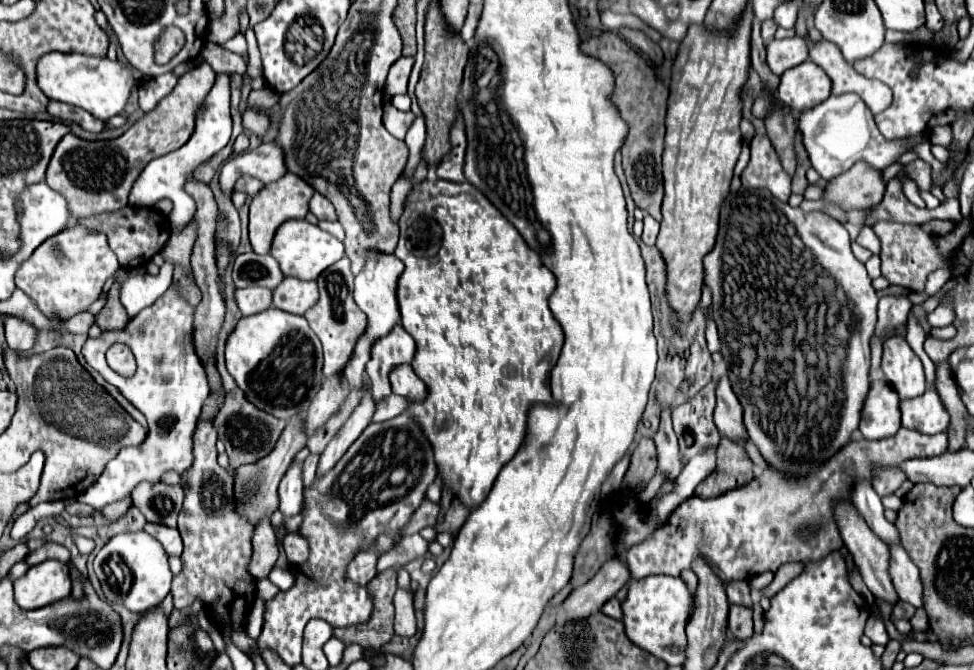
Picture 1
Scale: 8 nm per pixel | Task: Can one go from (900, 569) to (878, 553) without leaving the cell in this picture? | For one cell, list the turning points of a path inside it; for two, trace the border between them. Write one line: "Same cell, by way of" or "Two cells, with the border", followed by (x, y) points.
Two cells, with the border (890, 547), (890, 575), (892, 578), (892, 583), (895, 585), (895, 590), (897, 591), (900, 600)

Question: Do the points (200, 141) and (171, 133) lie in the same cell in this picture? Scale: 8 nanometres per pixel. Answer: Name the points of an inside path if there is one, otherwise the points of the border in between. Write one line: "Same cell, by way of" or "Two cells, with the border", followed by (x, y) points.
Two cells, with the border (138, 177), (151, 160), (160, 158), (165, 154), (170, 154), (189, 141), (196, 126), (196, 113), (212, 88)

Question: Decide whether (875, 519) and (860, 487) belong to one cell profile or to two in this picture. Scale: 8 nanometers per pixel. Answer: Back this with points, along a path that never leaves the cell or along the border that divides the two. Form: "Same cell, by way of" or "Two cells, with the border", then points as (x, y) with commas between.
Same cell, by way of (864, 509)

